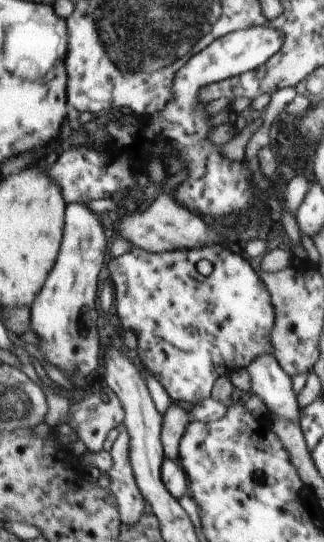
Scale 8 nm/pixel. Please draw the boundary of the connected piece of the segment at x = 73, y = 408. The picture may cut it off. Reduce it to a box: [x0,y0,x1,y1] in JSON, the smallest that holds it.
[67,387,123,456]

